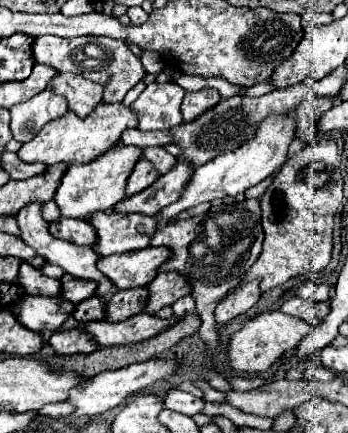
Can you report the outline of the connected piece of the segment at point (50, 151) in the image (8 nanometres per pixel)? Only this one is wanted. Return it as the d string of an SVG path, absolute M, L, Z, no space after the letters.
M98 103L98 107L86 119L80 119L74 111L68 111L60 119L48 123L30 143L24 143L18 151L22 161L40 161L44 165L54 163L90 163L106 151L114 149L126 129L138 127L136 113L122 103Z

